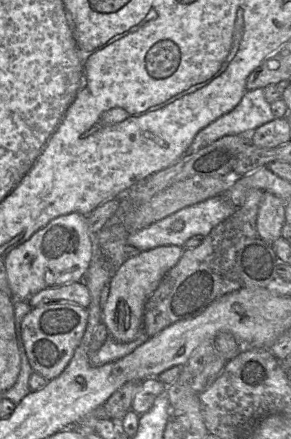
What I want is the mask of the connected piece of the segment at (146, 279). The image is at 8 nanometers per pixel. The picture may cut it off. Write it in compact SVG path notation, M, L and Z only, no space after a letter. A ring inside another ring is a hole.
M161 246L152 250L140 252L139 255L125 260L116 270L110 280L108 299L102 311L102 323L109 334L120 343L133 341L139 332L143 331L145 305L156 290L166 273L181 259L183 247Z

